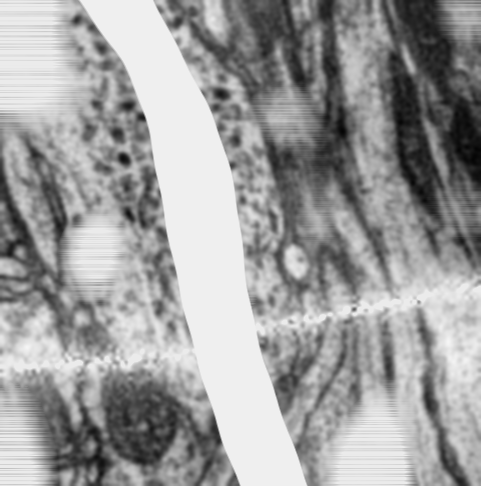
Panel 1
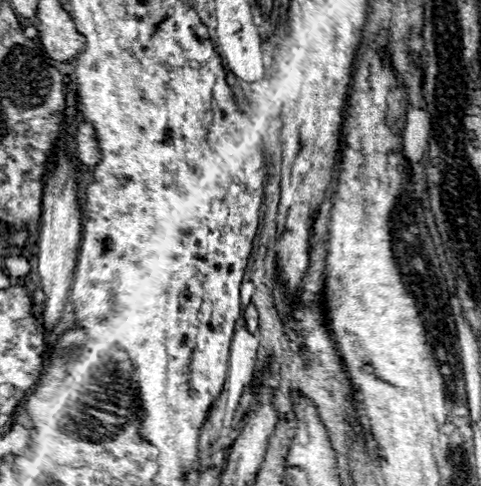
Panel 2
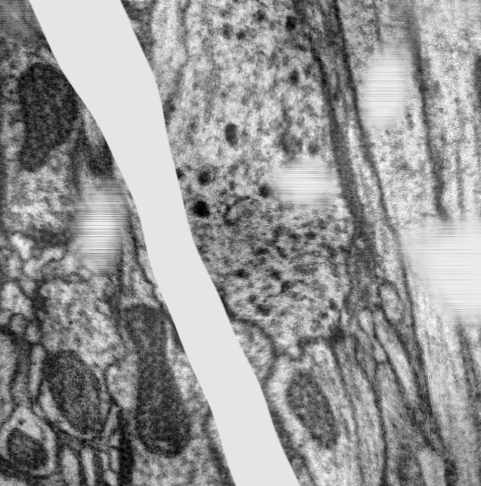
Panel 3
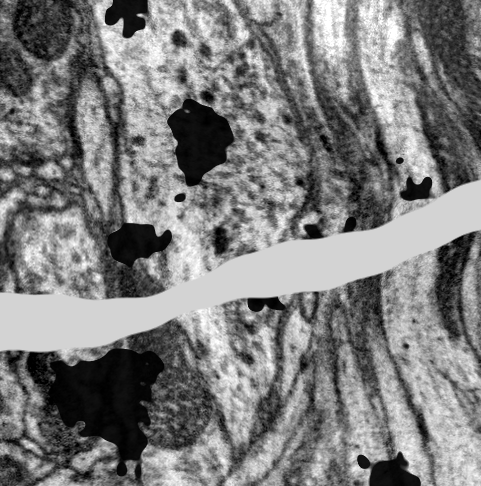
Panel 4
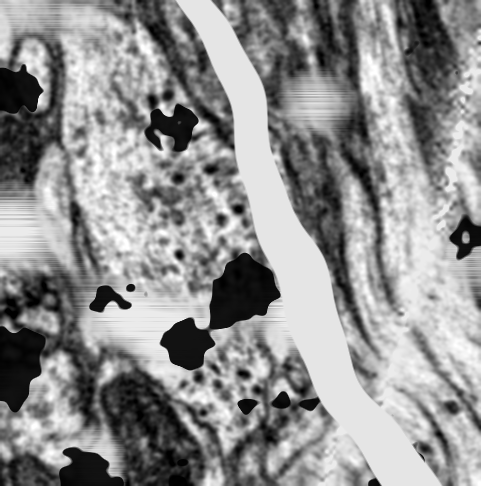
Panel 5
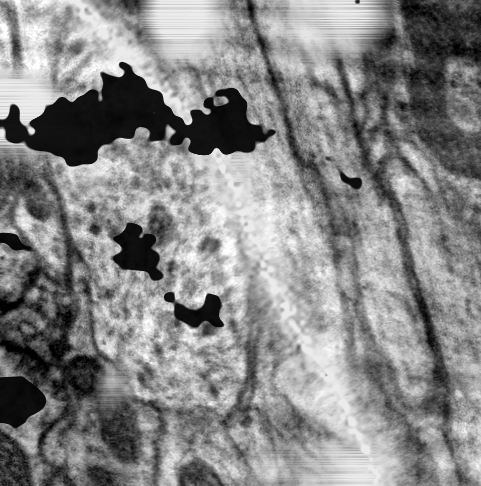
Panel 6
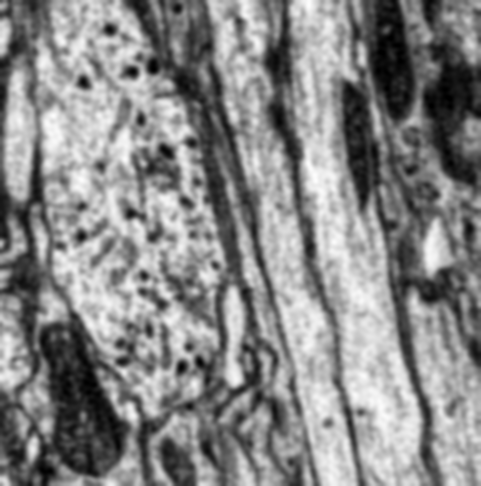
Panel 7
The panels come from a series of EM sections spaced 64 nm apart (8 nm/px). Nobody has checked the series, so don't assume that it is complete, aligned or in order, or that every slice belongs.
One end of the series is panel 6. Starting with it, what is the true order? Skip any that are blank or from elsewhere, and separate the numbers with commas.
6, 3, 7, 5, 1, 4, 2

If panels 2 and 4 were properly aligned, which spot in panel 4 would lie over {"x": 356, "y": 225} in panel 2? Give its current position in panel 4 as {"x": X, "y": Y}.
{"x": 406, "y": 151}

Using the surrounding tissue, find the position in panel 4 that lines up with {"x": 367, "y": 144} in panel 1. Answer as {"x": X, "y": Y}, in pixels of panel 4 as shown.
{"x": 393, "y": 117}

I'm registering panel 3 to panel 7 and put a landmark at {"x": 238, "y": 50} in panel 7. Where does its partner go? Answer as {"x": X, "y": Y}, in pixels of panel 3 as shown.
{"x": 367, "y": 16}

